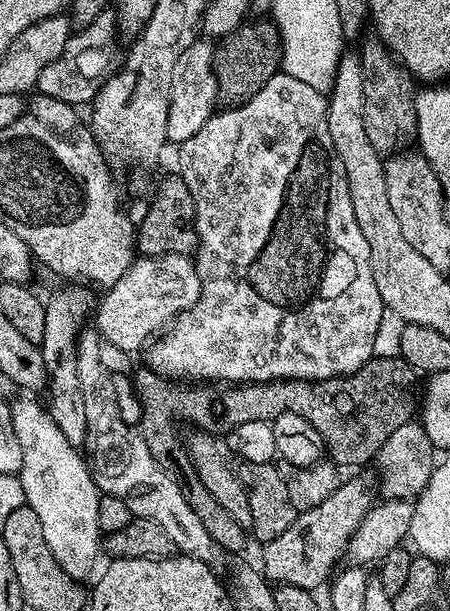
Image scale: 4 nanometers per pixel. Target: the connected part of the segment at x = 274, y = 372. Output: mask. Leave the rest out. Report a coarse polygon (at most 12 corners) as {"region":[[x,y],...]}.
{"region":[[280,70],[181,146],[183,382],[318,381],[385,305],[329,134]]}

